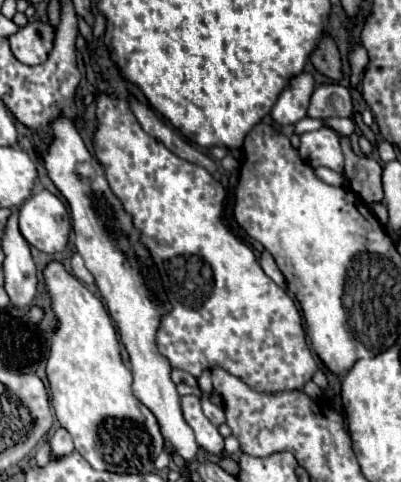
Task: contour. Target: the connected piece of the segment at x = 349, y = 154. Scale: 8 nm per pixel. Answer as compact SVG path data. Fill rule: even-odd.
M342 136L340 138L342 152L346 156L346 166L344 172L350 180L352 190L366 202L366 204L376 204L384 200L384 190L382 190L382 170L380 164L374 158L360 158L352 152L350 148L350 138Z

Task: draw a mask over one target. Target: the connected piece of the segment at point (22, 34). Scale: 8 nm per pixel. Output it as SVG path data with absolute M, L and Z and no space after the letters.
M30 22L10 36L12 54L24 64L42 64L54 44L54 28L48 22Z

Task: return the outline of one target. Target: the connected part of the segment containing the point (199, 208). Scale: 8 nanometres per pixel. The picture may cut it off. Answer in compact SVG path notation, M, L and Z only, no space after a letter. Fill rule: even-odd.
M100 94L96 100L96 114L98 128L92 136L94 154L106 172L112 192L132 216L132 224L140 232L142 244L150 252L158 274L164 278L164 290L172 304L172 310L162 316L156 334L158 352L168 358L172 368L190 372L194 378L198 378L202 370L224 368L256 392L276 394L284 390L302 390L318 370L306 344L302 316L294 300L264 274L254 252L222 224L222 184L202 166L178 158L166 150L162 142L150 138L138 124L126 100Z

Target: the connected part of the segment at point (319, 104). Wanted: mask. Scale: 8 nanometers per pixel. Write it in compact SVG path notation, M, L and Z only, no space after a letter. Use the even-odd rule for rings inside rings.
M322 84L314 90L308 108L310 118L332 118L332 116L352 116L352 96L350 88L342 84Z

